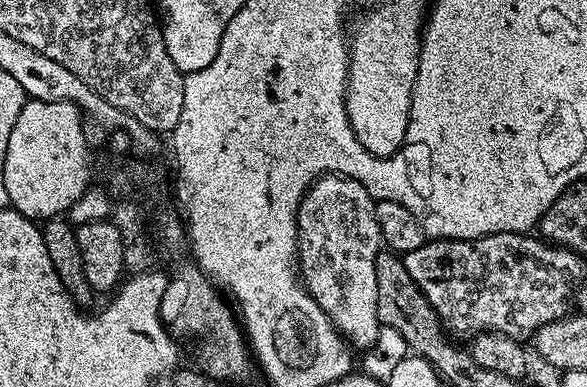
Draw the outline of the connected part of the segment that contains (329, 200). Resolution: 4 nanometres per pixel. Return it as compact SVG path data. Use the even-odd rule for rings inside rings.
M322 175L305 192L295 214L296 264L301 284L323 307L329 322L354 350L370 349L383 328L377 314L377 288L375 287L375 259L382 252L383 242L377 222L377 201L363 183L340 175Z

